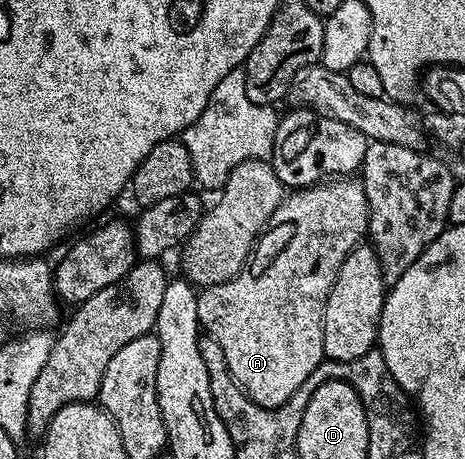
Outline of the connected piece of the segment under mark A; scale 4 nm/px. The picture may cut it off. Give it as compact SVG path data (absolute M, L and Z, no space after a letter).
M332 178L311 188L297 188L289 191L274 210L244 269L233 280L199 293L201 329L218 342L230 374L256 404L263 408L282 406L325 359L324 311L328 295L342 262L365 239L367 231L368 198L359 179Z

